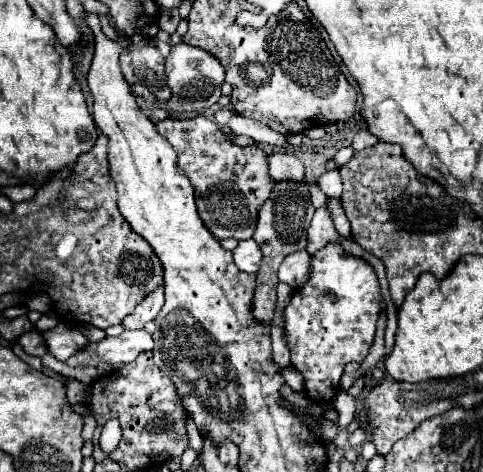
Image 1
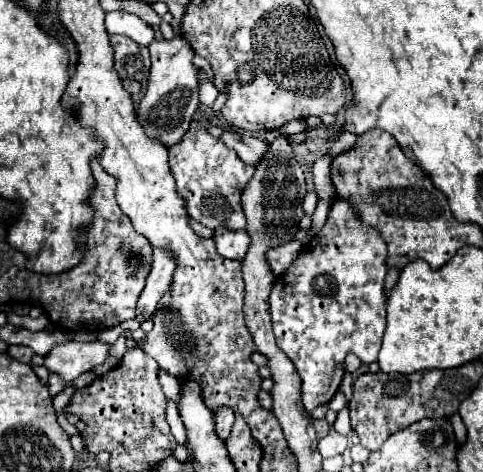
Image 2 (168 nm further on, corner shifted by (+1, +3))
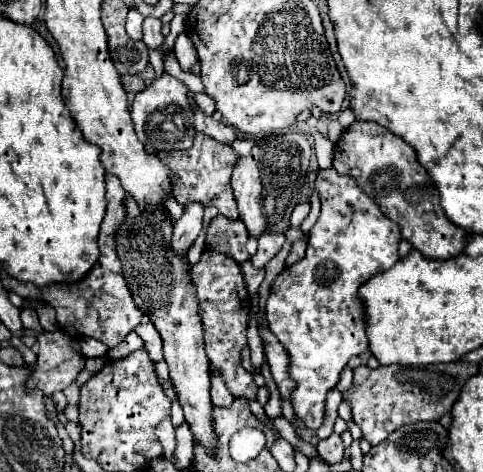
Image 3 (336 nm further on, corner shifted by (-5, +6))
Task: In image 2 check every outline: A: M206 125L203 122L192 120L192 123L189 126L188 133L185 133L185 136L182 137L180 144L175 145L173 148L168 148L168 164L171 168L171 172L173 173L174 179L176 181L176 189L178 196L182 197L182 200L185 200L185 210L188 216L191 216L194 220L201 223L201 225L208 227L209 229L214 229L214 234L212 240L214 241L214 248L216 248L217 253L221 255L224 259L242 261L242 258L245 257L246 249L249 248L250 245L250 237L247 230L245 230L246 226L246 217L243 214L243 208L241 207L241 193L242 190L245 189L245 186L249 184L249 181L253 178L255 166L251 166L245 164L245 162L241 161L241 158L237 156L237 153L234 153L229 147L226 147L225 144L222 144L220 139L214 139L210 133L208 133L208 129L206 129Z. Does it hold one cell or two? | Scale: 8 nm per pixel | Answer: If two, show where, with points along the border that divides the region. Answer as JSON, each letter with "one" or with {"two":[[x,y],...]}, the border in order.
{"A":{"two":[[244,228],[233,229],[222,225],[214,230]]}}

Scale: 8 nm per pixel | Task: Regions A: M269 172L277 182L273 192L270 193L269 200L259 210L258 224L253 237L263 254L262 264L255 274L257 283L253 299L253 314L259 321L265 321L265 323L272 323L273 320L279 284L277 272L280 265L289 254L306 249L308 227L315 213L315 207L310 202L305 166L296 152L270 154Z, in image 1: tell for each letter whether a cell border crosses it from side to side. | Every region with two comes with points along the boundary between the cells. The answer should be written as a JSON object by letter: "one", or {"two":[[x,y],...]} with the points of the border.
{"A":{"two":[[277,182],[281,180],[296,180],[306,183]]}}

